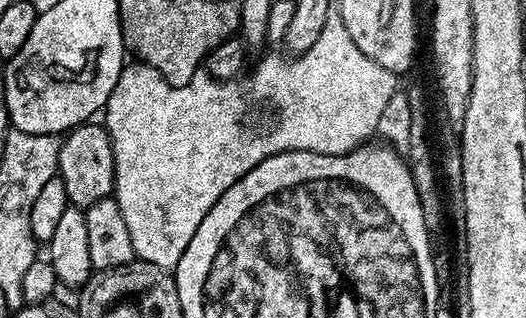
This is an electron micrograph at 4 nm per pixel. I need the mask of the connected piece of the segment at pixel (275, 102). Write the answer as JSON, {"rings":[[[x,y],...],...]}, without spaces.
{"rings":[[[338,16],[325,20],[321,36],[309,52],[292,58],[280,54],[265,55],[240,94],[238,81],[219,82],[206,72],[195,73],[184,86],[170,86],[157,68],[124,65],[105,107],[105,125],[115,157],[113,197],[121,208],[121,216],[125,216],[129,236],[133,236],[138,261],[174,271],[209,208],[262,158],[284,154],[286,150],[348,154],[376,133],[381,112],[397,91],[397,75],[389,68],[381,68],[377,60],[369,60],[353,44],[353,36],[345,32],[345,24]]]}

